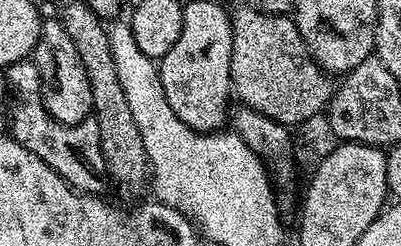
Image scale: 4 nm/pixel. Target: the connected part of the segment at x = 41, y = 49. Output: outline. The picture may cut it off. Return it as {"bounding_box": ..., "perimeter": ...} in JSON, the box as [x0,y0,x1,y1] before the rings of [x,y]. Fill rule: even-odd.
{"bounding_box":[32,19,93,124],"perimeter":[[[46,19],[41,25],[41,33],[33,47],[32,62],[37,68],[36,79],[41,80],[39,91],[45,108],[54,120],[61,124],[82,124],[90,119],[93,111],[91,102],[91,82],[87,82],[87,70],[75,50],[75,42],[63,30],[60,19]]]}

